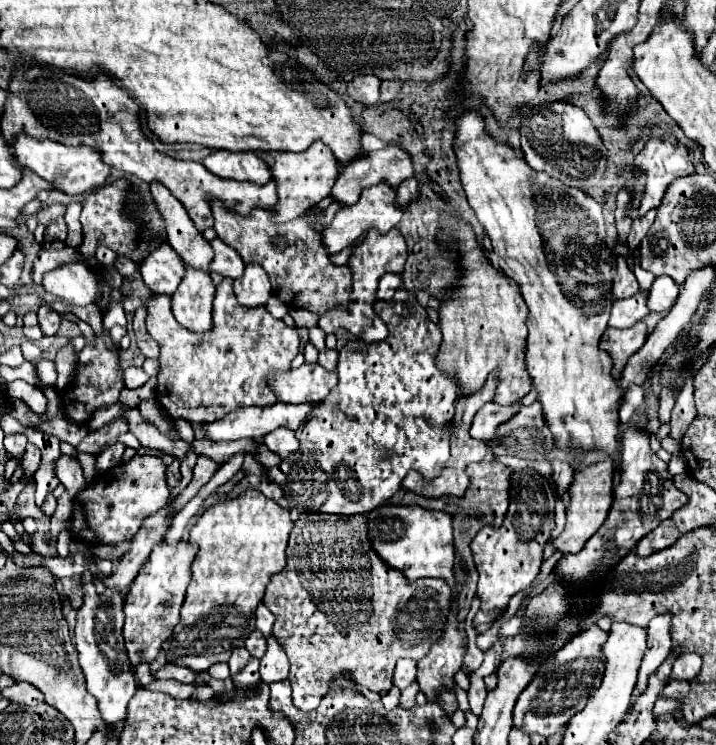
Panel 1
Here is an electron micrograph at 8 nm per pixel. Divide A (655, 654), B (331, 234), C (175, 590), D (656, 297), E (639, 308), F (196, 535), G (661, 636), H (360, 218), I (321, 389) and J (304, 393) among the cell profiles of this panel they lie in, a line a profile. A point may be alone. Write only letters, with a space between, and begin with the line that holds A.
A G
B H
C
D
E
F
I J

